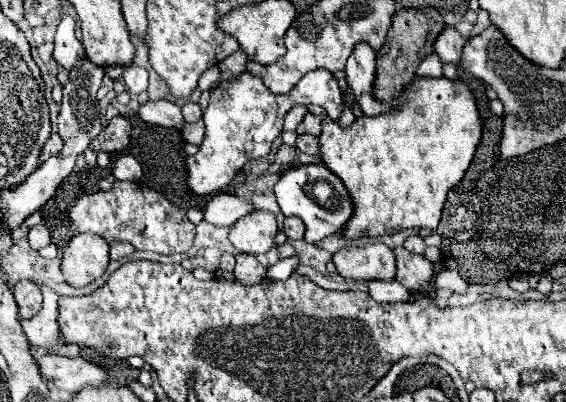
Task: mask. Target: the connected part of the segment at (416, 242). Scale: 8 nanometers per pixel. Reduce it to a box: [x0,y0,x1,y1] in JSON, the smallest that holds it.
[404,234,426,254]

